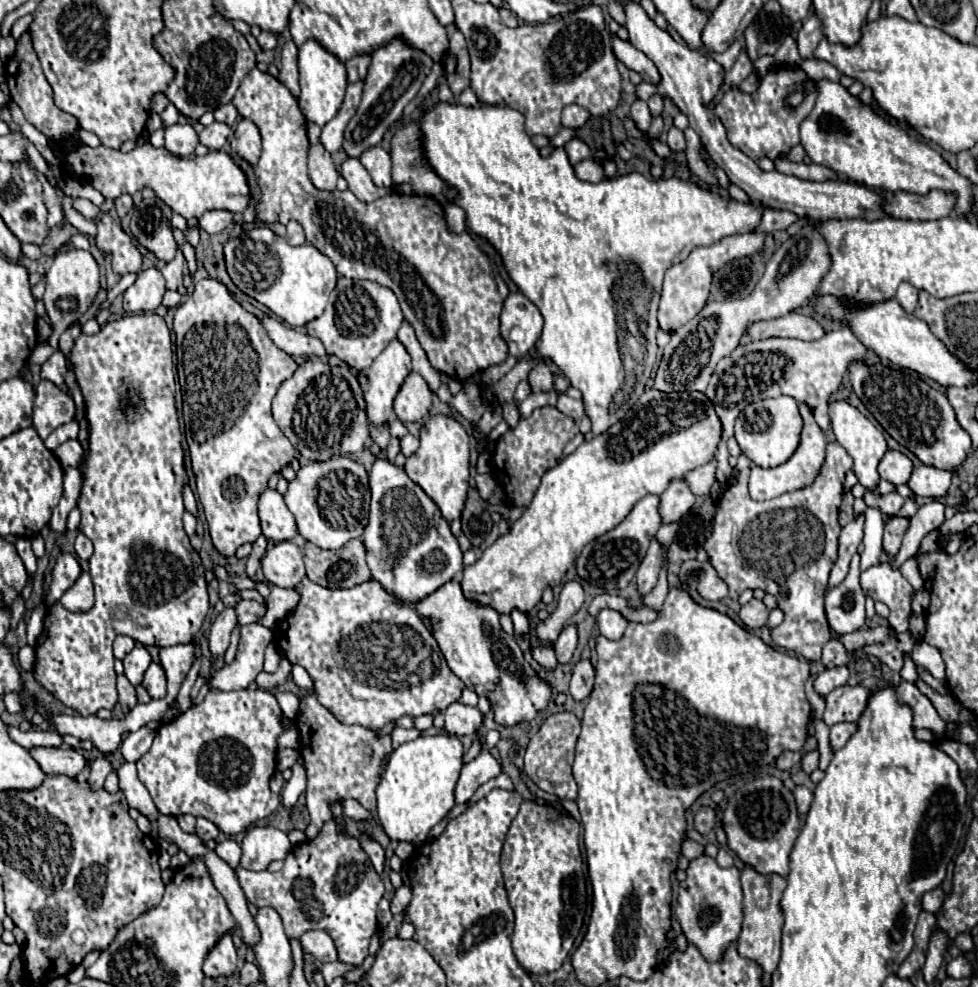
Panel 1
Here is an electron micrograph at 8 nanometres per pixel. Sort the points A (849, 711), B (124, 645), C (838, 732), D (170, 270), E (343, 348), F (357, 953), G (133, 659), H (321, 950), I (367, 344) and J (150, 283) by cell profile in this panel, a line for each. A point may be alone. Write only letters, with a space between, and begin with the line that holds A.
A
B
C
D
E I
F
G
H
J

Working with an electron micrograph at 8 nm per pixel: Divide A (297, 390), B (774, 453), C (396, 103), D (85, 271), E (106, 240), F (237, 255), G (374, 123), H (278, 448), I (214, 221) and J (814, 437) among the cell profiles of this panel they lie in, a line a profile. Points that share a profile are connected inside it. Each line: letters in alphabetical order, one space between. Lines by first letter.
A
B
C G
D
E
F
H
I
J

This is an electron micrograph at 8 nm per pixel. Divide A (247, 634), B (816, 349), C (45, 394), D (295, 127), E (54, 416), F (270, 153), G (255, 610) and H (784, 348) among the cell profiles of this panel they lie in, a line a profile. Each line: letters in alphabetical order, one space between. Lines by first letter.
A
B H
C E
D F
G

